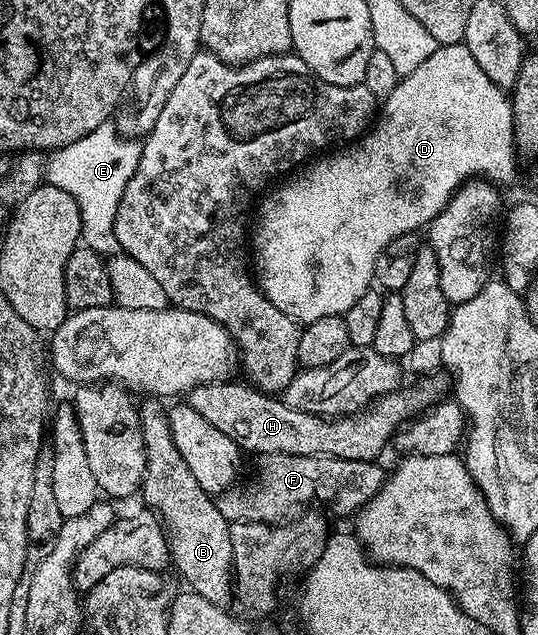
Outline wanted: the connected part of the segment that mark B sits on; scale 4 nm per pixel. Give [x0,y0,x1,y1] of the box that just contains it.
[138,400,234,607]

